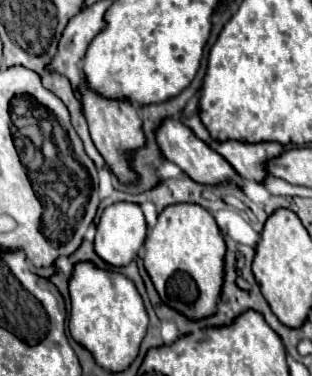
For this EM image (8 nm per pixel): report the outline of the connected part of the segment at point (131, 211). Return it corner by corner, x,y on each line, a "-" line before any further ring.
117,203
103,211
93,241
95,253
113,267
129,265
145,241
147,223
135,203

